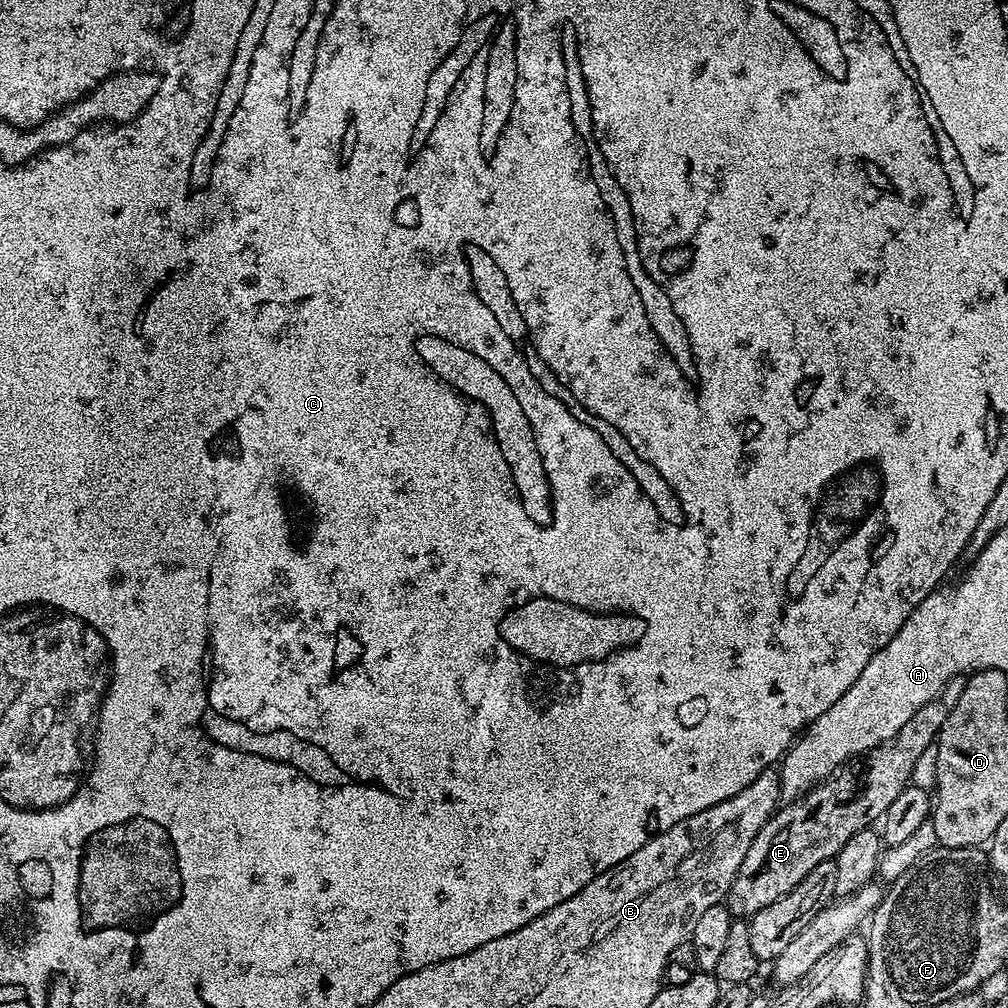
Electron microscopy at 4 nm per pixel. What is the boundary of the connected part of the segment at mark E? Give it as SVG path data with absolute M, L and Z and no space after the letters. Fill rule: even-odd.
M966 679L948 680L940 693L930 698L930 702L926 702L926 706L922 706L922 710L918 710L918 714L914 714L914 718L910 718L910 722L906 722L902 730L898 730L895 738L874 746L859 758L849 759L848 763L840 765L835 774L804 793L799 800L785 803L773 812L764 828L758 830L754 842L750 842L750 850L746 850L746 858L742 858L742 866L726 897L733 917L750 918L758 910L770 906L770 902L778 902L778 898L790 894L790 890L794 890L794 886L798 886L798 882L802 882L802 878L806 878L806 874L810 874L810 870L814 870L818 862L835 860L842 846L846 846L846 842L850 842L850 838L854 838L858 830L873 827L883 817L884 812L890 810L890 802L894 802L894 798L898 798L898 794L912 784L918 758L922 758L926 746L936 743L936 735L942 730L946 718L950 718L950 710L954 710L962 690L966 690Z

